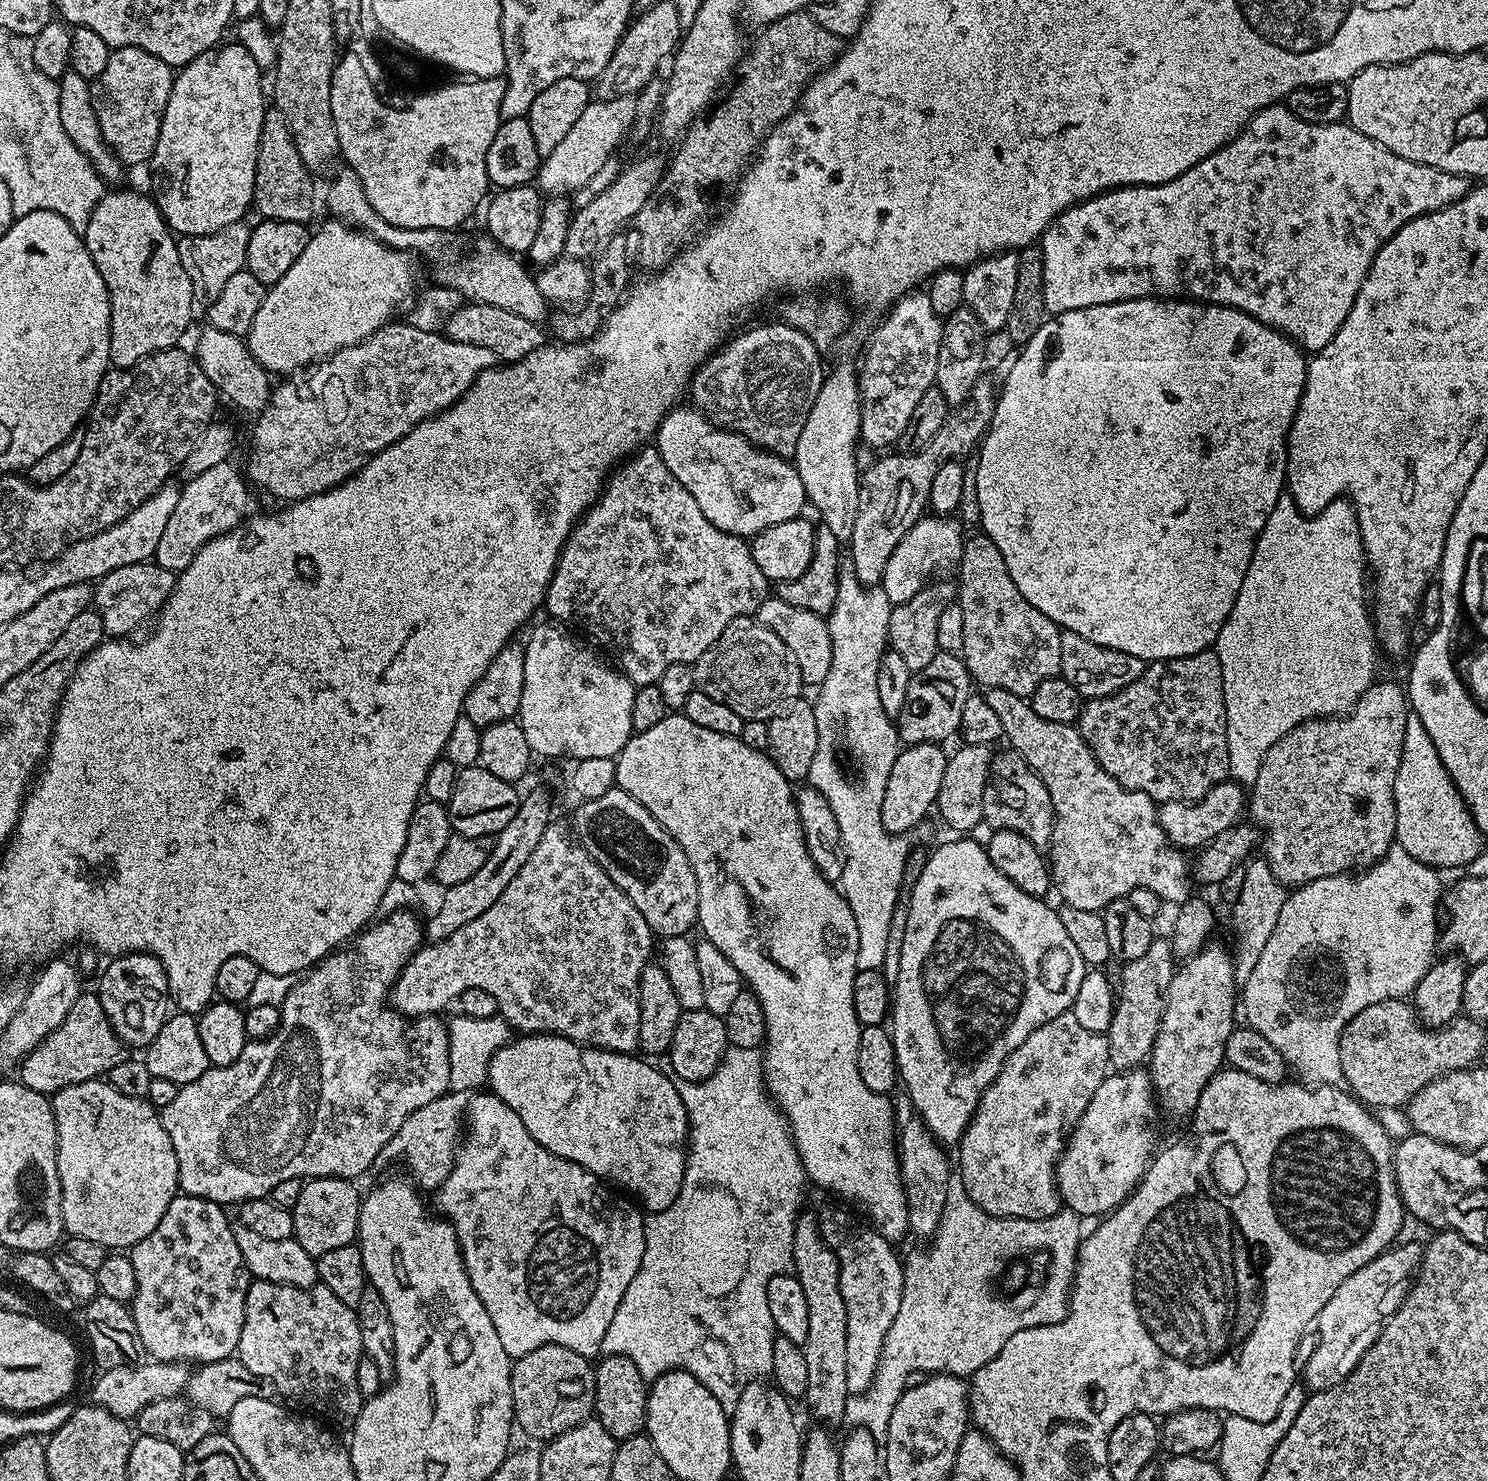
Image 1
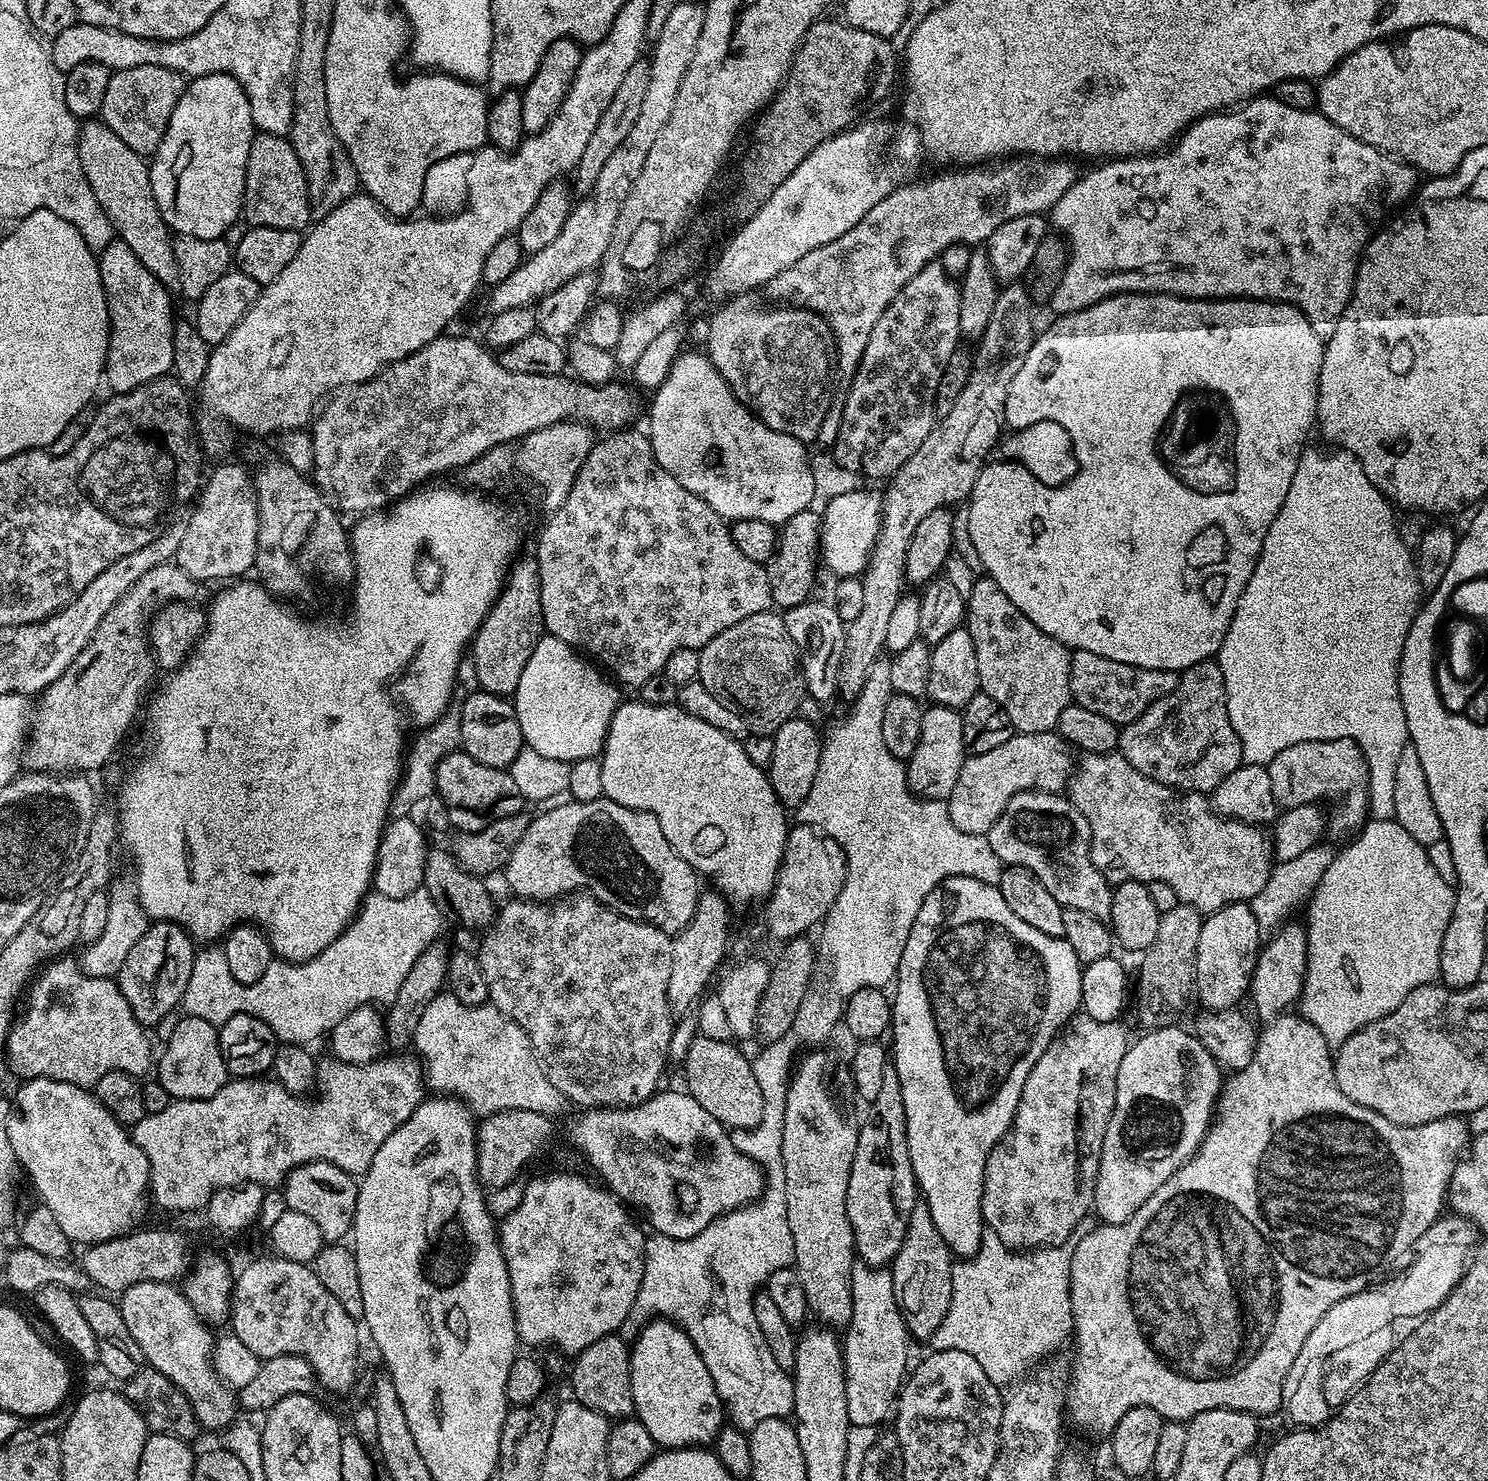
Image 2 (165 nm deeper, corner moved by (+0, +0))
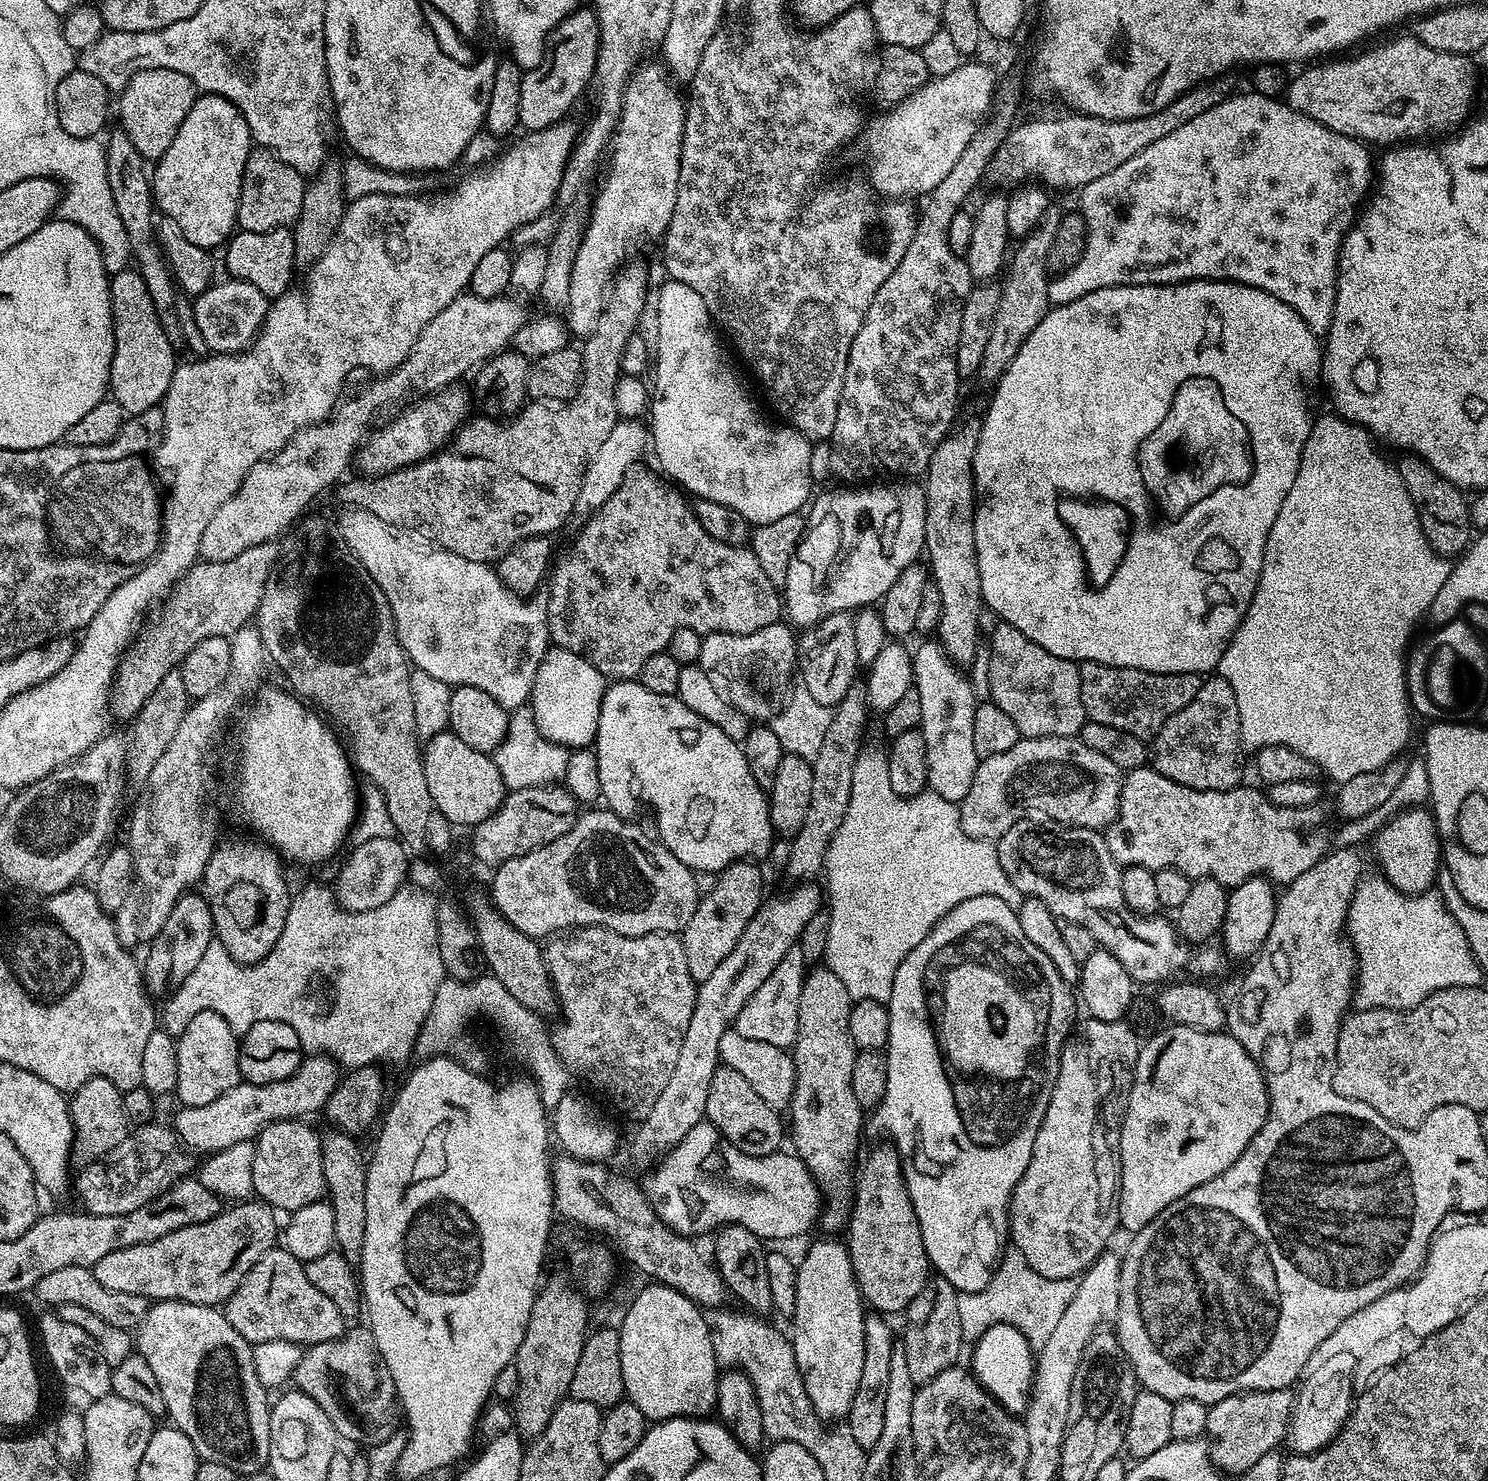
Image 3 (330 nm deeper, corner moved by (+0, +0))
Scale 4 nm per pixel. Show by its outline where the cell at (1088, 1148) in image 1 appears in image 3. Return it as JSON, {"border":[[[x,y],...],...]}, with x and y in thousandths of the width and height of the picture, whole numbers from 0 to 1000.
{"border":[[[788,691],[782,693],[780,697],[776,698],[772,702],[769,702],[767,704],[766,711],[763,715],[763,722],[761,723],[761,735],[758,737],[758,745],[755,747],[751,762],[751,812],[750,816],[753,820],[752,828],[755,831],[756,829],[758,833],[763,833],[765,831],[767,831],[767,828],[770,828],[770,825],[778,822],[778,820],[781,820],[781,817],[784,817],[784,814],[792,812],[792,809],[800,806],[800,804],[819,795],[819,793],[821,793],[825,789],[829,787],[829,785],[832,785],[835,777],[837,777],[837,774],[840,774],[840,771],[845,766],[845,763],[848,763],[848,760],[851,758],[852,746],[852,733],[849,731],[849,725],[847,724],[847,719],[843,714],[840,714],[838,709],[828,700],[826,700],[825,696],[808,697],[802,695],[800,693]]]}

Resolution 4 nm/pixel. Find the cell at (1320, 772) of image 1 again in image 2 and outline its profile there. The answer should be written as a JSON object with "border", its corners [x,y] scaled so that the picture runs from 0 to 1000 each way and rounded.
{"border":[[[909,500],[872,501],[862,506],[851,518],[858,544],[884,543],[903,537],[905,553],[916,554],[920,550],[919,515]]]}

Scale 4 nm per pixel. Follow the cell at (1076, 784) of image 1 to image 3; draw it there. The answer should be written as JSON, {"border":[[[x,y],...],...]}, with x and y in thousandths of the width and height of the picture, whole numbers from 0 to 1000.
{"border":[[[773,517],[768,519],[760,519],[755,525],[753,530],[753,546],[750,550],[750,553],[741,560],[741,564],[743,571],[746,574],[746,577],[749,579],[750,583],[753,585],[770,585],[773,587],[778,586],[791,586],[794,590],[797,590],[802,596],[804,594],[817,594],[823,600],[827,601],[831,600],[835,596],[837,596],[841,591],[849,591],[855,595],[858,598],[865,598],[867,596],[870,596],[870,593],[878,590],[878,587],[880,587],[880,585],[883,585],[893,575],[894,573],[894,559],[890,557],[889,545],[882,544],[881,546],[860,546],[858,543],[856,543],[851,537],[849,537],[844,532],[836,532],[837,531],[831,531],[825,533],[825,535],[817,535],[816,533],[802,533],[800,531],[794,531],[792,528],[789,528],[786,525],[784,525],[781,523],[778,523]]]}

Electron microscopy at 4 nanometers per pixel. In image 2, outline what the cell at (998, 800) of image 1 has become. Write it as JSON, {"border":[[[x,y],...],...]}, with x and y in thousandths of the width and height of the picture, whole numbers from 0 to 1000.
{"border":[[[685,535],[676,542],[676,547],[668,555],[668,558],[663,562],[665,569],[665,574],[672,581],[673,584],[681,586],[689,586],[708,604],[713,613],[730,614],[730,617],[735,617],[735,620],[743,623],[746,620],[746,609],[747,608],[748,598],[738,588],[734,581],[734,561],[733,555],[720,544],[717,537],[708,535]]]}

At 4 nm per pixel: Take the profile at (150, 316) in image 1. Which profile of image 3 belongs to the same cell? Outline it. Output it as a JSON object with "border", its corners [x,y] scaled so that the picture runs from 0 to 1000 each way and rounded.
{"border":[[[84,182],[77,184],[73,192],[75,202],[75,219],[77,220],[77,242],[74,247],[73,261],[75,269],[80,271],[84,279],[91,280],[106,275],[110,271],[110,267],[118,251],[120,245],[119,236],[116,235],[114,230],[109,223],[109,217],[105,211],[103,204],[101,204],[101,199],[98,196],[98,190],[91,182]]]}

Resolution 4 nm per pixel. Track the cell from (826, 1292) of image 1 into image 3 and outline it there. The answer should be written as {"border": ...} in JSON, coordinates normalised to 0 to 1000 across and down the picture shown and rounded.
{"border":[[[548,652],[548,654],[542,657],[540,660],[540,665],[539,666],[539,671],[536,674],[536,698],[535,702],[531,708],[531,712],[534,720],[535,720],[535,730],[534,731],[534,739],[532,739],[532,744],[531,746],[531,752],[532,751],[532,762],[531,759],[531,772],[534,776],[534,780],[540,785],[542,790],[547,795],[547,798],[551,801],[551,807],[552,808],[552,818],[550,822],[550,829],[552,829],[552,833],[562,833],[562,831],[567,830],[571,824],[571,818],[573,815],[573,804],[574,804],[574,787],[573,790],[573,785],[576,785],[575,777],[578,775],[578,761],[582,759],[582,751],[577,747],[577,741],[574,741],[574,736],[571,734],[571,725],[574,723],[574,714],[576,712],[576,708],[571,701],[571,682],[574,677],[574,674],[569,668],[569,666],[563,658],[560,658],[560,655],[558,655],[556,652]]]}

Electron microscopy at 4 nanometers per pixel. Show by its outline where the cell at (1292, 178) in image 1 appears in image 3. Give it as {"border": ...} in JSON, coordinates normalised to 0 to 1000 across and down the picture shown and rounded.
{"border":[[[841,61],[837,62],[837,65],[823,64],[823,68],[813,72],[813,74],[808,74],[805,80],[800,80],[797,85],[792,85],[792,88],[784,90],[784,93],[778,93],[778,96],[770,99],[767,104],[762,104],[762,107],[754,109],[754,112],[746,115],[746,117],[741,117],[741,120],[735,120],[735,123],[725,128],[724,142],[730,150],[731,156],[730,169],[727,174],[724,174],[724,180],[705,188],[705,206],[718,205],[727,201],[727,199],[733,199],[741,194],[751,194],[752,192],[794,192],[799,189],[827,189],[848,196],[851,199],[856,199],[856,201],[864,204],[874,213],[884,227],[892,228],[898,206],[898,184],[901,178],[901,166],[903,163],[904,158],[911,151],[911,147],[923,126],[923,105],[922,108],[921,104],[919,103],[920,101],[911,93],[899,90],[883,82],[883,80],[872,77],[872,74],[868,73],[862,67],[851,66]]]}

